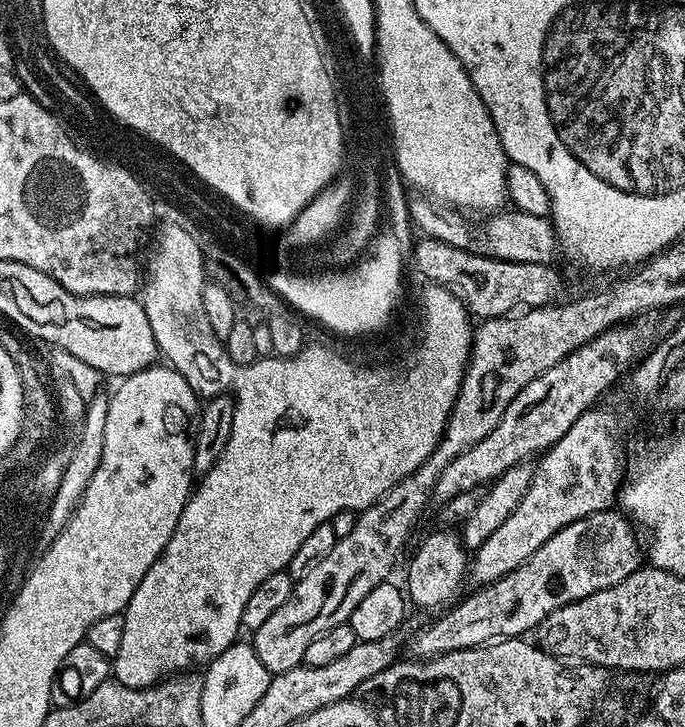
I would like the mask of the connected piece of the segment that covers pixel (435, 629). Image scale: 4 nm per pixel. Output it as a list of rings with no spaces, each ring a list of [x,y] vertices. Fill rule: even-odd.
[[[616,510],[595,512],[578,522],[570,522],[570,526],[558,530],[554,538],[542,542],[518,570],[492,584],[477,587],[477,592],[465,595],[440,614],[445,616],[410,637],[408,644],[406,640],[407,655],[429,660],[454,650],[478,648],[501,638],[520,638],[535,630],[554,610],[590,598],[590,594],[598,594],[598,590],[618,586],[642,567],[642,544],[636,541],[635,531],[631,519]]]

